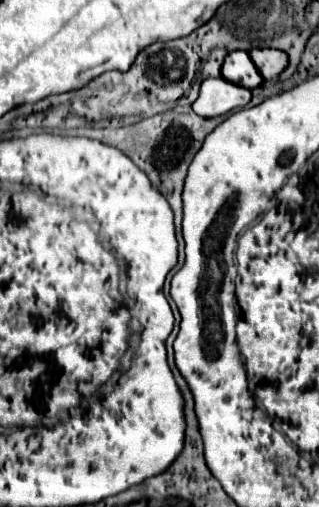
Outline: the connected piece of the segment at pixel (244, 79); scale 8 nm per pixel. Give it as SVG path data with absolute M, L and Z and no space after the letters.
M246 51L228 53L222 65L222 77L246 89L254 89L264 81L260 73L256 73L256 65L252 65L250 55Z

